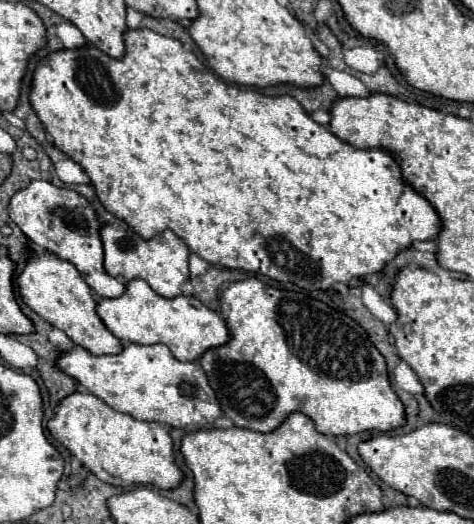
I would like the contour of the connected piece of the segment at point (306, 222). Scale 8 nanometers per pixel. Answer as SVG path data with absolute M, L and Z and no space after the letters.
M149 28L125 30L123 58L101 54L101 50L93 44L85 44L77 50L57 50L47 54L37 62L33 72L29 100L41 124L53 136L53 144L85 170L85 174L91 178L97 198L111 214L133 226L135 232L145 240L171 228L193 254L201 256L209 264L263 274L277 282L293 282L305 290L329 290L335 282L349 284L353 278L361 280L361 276L377 274L389 260L397 256L401 248L409 248L415 240L435 240L441 230L435 208L403 182L401 168L389 152L381 148L355 148L343 142L329 132L329 128L311 120L311 116L293 96L265 96L261 92L239 88L221 80L215 72L205 70L203 62L193 52L183 50L179 40L159 36Z

